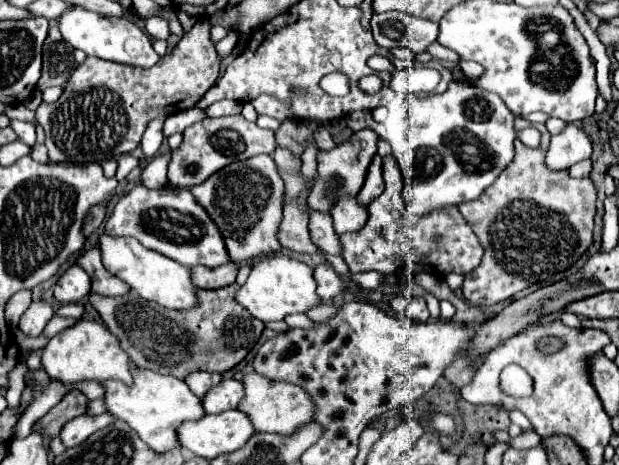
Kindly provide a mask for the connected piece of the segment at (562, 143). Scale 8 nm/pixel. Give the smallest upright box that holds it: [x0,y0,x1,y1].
[546,124,592,170]

